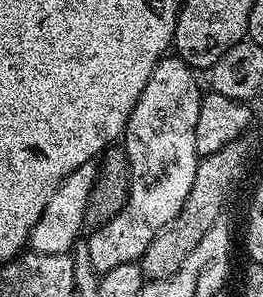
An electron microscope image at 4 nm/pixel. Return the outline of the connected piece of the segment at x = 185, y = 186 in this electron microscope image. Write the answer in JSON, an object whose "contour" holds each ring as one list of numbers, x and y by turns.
{"contour":[[164,57,152,69,152,77,128,117,124,150,130,166,130,196,112,221,93,228,88,236,88,254,99,273,116,269,116,265,139,262,144,249,152,245,152,237,180,213,192,190,200,158,196,149,196,117,200,117,204,94,194,75,195,68,184,60]]}

